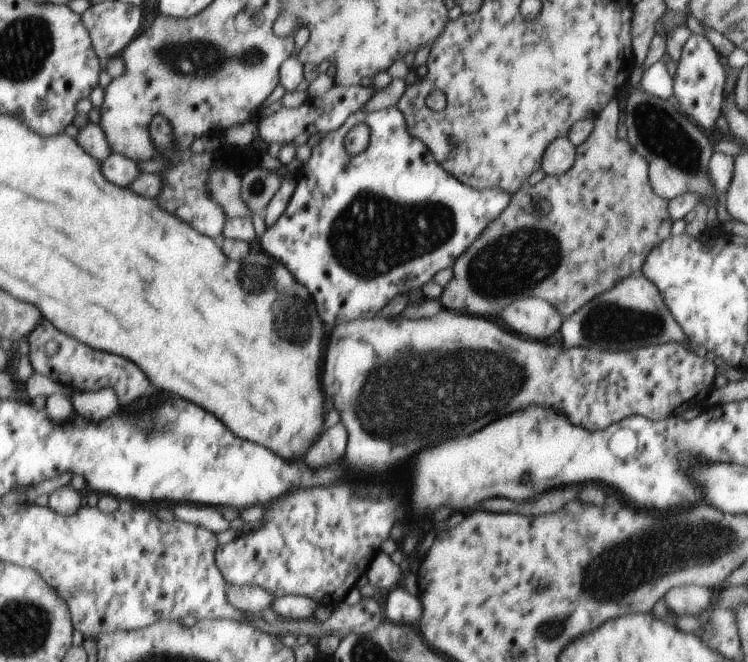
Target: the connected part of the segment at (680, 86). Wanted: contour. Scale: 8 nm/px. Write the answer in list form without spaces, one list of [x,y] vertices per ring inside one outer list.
[[[691,34],[684,44],[678,60],[675,78],[673,79],[673,98],[679,100],[684,112],[692,117],[704,130],[715,126],[719,120],[724,101],[724,82],[726,70],[720,62],[716,48],[702,38],[702,35]]]

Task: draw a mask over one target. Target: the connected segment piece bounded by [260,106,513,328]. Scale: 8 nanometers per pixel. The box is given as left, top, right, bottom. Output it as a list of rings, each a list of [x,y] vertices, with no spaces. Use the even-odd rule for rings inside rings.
[[[397,106],[371,113],[360,109],[355,114],[351,114],[340,128],[322,136],[322,140],[311,149],[310,160],[306,164],[302,164],[302,168],[294,177],[296,186],[290,197],[287,210],[284,210],[284,214],[280,216],[280,222],[276,226],[272,226],[270,230],[266,230],[264,236],[260,238],[261,246],[266,253],[283,261],[295,275],[296,280],[299,280],[300,284],[306,286],[308,292],[311,292],[319,311],[320,320],[324,320],[323,323],[328,324],[328,328],[334,328],[336,324],[358,320],[358,318],[374,318],[394,296],[410,292],[412,288],[422,288],[424,284],[430,283],[440,270],[452,268],[456,261],[473,246],[475,240],[486,230],[488,224],[507,210],[513,196],[500,188],[492,187],[480,190],[470,188],[470,186],[462,184],[460,180],[456,180],[456,177],[453,177],[443,165],[435,160],[434,154],[427,148],[427,145],[408,132],[403,112],[400,112]],[[360,122],[364,122],[370,128],[371,140],[364,152],[357,156],[350,156],[344,147],[344,136]]]

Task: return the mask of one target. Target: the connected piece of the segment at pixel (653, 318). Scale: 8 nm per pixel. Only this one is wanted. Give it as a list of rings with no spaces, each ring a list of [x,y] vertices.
[[[642,273],[627,275],[611,291],[596,296],[592,304],[584,304],[574,315],[563,319],[560,327],[562,342],[566,348],[588,346],[596,350],[608,348],[612,351],[627,351],[667,342],[685,344],[688,336],[671,311],[668,312],[666,301],[662,298],[659,288]]]

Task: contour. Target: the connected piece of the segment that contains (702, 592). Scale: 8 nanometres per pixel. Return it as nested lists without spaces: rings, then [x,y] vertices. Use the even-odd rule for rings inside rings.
[[[696,585],[672,587],[664,598],[670,610],[678,616],[698,616],[706,608],[712,607],[712,591]]]

